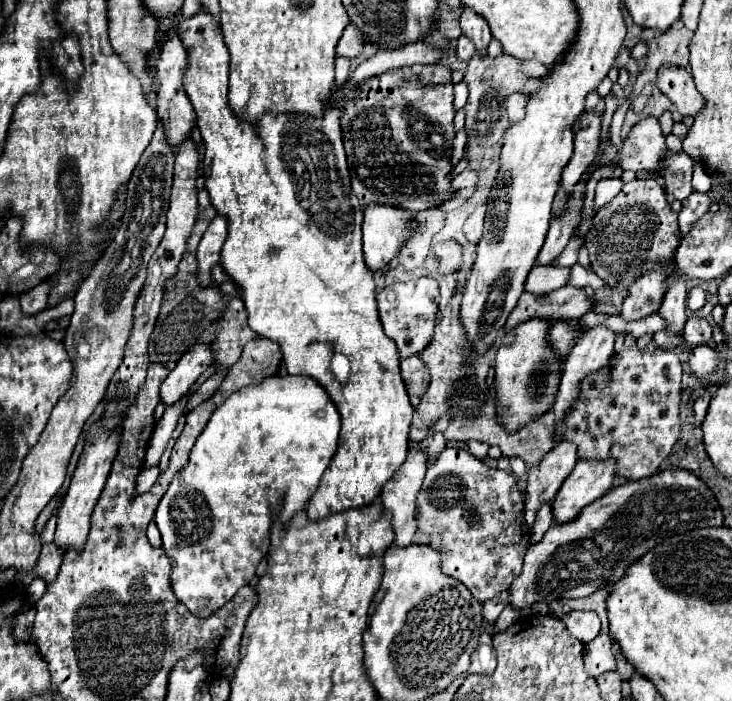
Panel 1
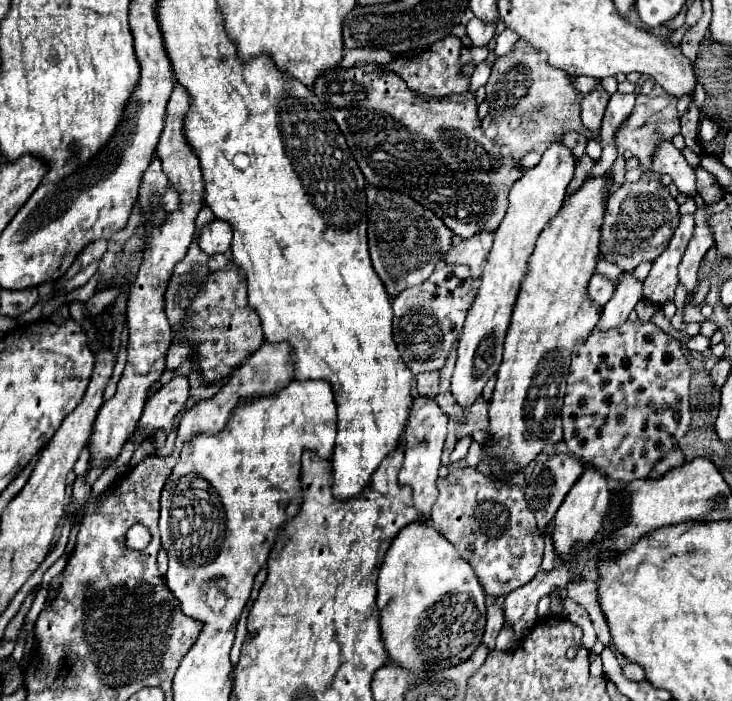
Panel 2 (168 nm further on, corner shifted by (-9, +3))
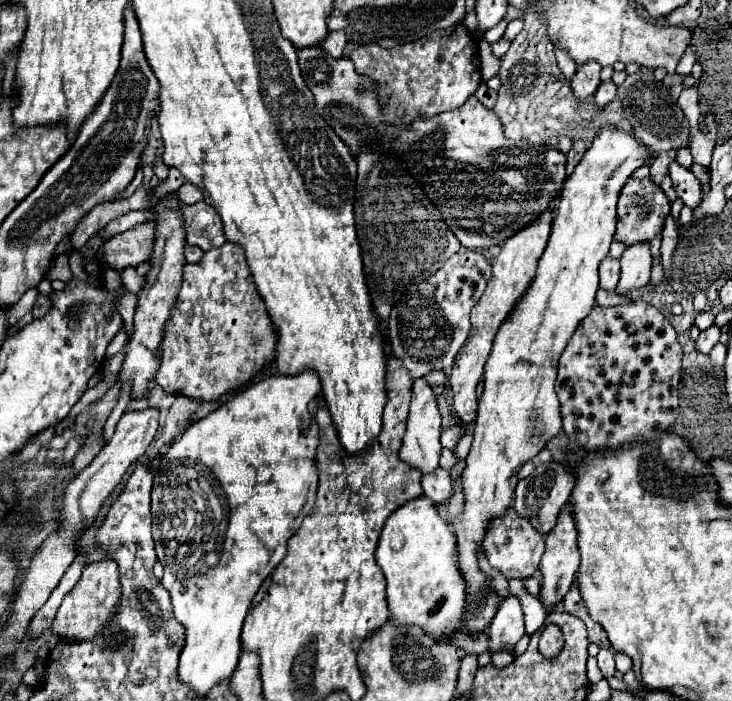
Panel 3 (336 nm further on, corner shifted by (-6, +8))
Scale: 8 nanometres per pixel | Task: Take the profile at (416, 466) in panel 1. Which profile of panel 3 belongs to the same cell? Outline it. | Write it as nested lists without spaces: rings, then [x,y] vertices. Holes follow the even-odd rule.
[[[417,378],[413,384],[413,398],[411,398],[411,410],[409,410],[409,418],[407,418],[407,432],[403,436],[403,446],[399,450],[399,458],[413,464],[423,474],[435,472],[435,468],[439,466],[439,454],[441,454],[439,434],[441,434],[441,414],[437,408],[437,396],[433,394],[431,386],[423,378]]]

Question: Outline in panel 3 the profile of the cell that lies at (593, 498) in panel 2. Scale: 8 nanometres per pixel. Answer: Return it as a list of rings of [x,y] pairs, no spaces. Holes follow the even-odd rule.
[[[569,504],[563,508],[557,526],[553,528],[553,532],[549,532],[545,536],[545,554],[541,558],[539,570],[543,574],[541,578],[541,590],[539,590],[539,600],[543,602],[543,606],[547,608],[547,612],[551,612],[559,602],[563,602],[565,594],[569,592],[571,584],[575,582],[575,572],[579,568],[579,552],[577,552],[577,530],[573,524],[573,516],[569,512]]]

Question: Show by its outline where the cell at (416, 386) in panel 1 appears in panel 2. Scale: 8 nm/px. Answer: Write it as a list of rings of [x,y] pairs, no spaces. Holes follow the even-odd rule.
[[[426,371],[422,375],[416,375],[416,391],[422,397],[434,397],[438,393],[438,371]]]

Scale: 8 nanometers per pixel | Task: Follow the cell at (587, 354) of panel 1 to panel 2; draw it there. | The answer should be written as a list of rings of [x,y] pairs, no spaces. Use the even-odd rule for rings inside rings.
[[[624,273],[612,299],[602,309],[596,329],[606,333],[606,331],[614,329],[616,325],[622,325],[640,299],[642,299],[642,281],[638,281],[632,273]]]

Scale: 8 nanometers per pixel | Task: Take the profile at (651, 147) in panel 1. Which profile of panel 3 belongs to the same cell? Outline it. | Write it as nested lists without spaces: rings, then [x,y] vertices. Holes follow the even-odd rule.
[[[677,162],[671,164],[669,176],[671,176],[673,186],[677,190],[677,196],[683,200],[683,204],[689,206],[691,210],[695,210],[701,204],[701,198],[703,198],[699,180],[689,170],[685,170],[683,166],[679,166]]]

